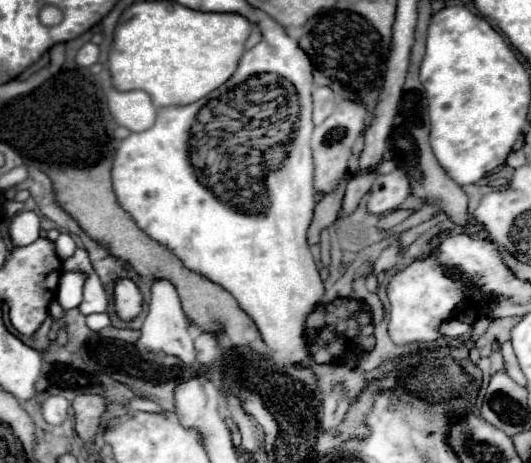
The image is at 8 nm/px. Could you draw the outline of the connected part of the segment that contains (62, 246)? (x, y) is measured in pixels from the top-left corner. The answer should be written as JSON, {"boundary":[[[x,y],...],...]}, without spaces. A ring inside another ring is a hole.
{"boundary":[[[60,233],[60,237],[58,237],[58,241],[54,243],[54,247],[56,247],[58,257],[64,259],[64,257],[70,257],[70,255],[74,253],[76,243],[74,243],[74,239],[72,239],[68,233]]]}

